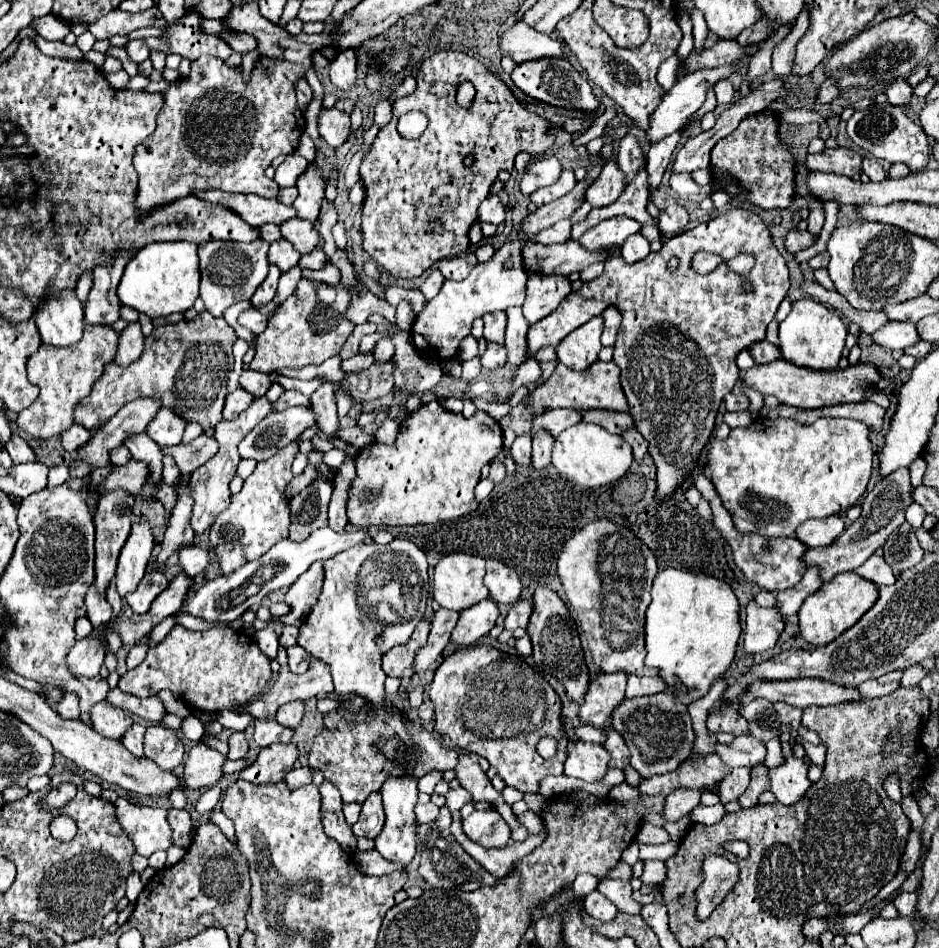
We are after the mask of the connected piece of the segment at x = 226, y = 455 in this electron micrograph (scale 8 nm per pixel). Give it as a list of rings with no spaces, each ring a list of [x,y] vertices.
[[[259,397],[259,399],[255,399],[255,403],[253,403],[249,409],[245,409],[237,419],[233,419],[233,421],[225,421],[225,419],[223,419],[223,421],[217,423],[213,437],[215,437],[217,443],[219,443],[219,451],[217,451],[217,455],[211,457],[205,465],[201,465],[197,471],[193,471],[193,473],[191,473],[191,481],[189,481],[191,497],[193,497],[193,503],[195,503],[195,505],[193,505],[193,515],[191,515],[191,527],[193,527],[193,531],[195,531],[197,535],[205,533],[205,531],[211,527],[211,523],[215,523],[217,515],[219,515],[223,509],[229,507],[229,503],[231,503],[229,483],[231,483],[231,479],[235,477],[237,465],[239,465],[239,461],[241,461],[239,451],[237,451],[237,445],[239,445],[239,441],[241,441],[269,411],[271,411],[271,401],[269,401],[267,397]]]

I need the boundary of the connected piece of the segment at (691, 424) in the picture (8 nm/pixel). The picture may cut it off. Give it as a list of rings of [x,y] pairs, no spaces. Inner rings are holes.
[[[731,207],[715,219],[667,239],[661,251],[649,253],[639,263],[627,265],[621,257],[609,259],[605,263],[603,275],[589,283],[583,283],[583,287],[575,295],[569,295],[551,315],[529,327],[527,357],[535,357],[541,347],[557,347],[571,331],[581,327],[591,317],[601,315],[607,305],[615,305],[621,311],[623,323],[615,341],[613,361],[621,369],[621,387],[629,403],[629,415],[635,419],[637,431],[647,439],[649,453],[657,467],[655,495],[657,499],[667,501],[697,469],[701,451],[711,439],[719,405],[739,381],[739,367],[735,363],[737,353],[741,349],[747,349],[751,343],[765,339],[765,329],[775,317],[779,303],[785,299],[787,289],[787,263],[773,245],[769,225],[745,207]],[[697,251],[717,253],[723,257],[723,263],[713,273],[697,275],[691,269],[691,257]],[[739,253],[753,253],[757,257],[755,267],[747,275],[737,275],[727,267],[727,261]],[[671,257],[681,259],[681,265],[675,273],[667,271]]]

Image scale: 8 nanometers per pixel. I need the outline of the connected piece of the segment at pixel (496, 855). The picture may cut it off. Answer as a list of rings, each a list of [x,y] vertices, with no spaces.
[[[453,819],[451,823],[451,833],[453,837],[461,843],[461,847],[475,859],[479,861],[487,871],[491,871],[491,875],[495,875],[497,879],[503,879],[505,875],[509,875],[515,867],[515,861],[521,859],[523,855],[531,853],[535,847],[539,847],[545,837],[547,837],[547,829],[543,829],[537,835],[529,835],[525,841],[517,843],[511,841],[507,847],[501,849],[483,849],[479,847],[479,843],[475,843],[473,839],[467,839],[467,835],[463,835],[463,827],[461,827],[461,819]]]

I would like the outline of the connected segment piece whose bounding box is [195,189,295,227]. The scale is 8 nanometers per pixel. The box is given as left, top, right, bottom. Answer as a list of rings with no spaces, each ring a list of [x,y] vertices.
[[[201,191],[195,193],[209,203],[219,203],[229,211],[235,211],[245,223],[251,227],[259,227],[263,223],[283,223],[285,219],[295,217],[295,209],[279,203],[277,199],[263,199],[257,195],[241,195],[241,193],[223,193],[223,191]]]

